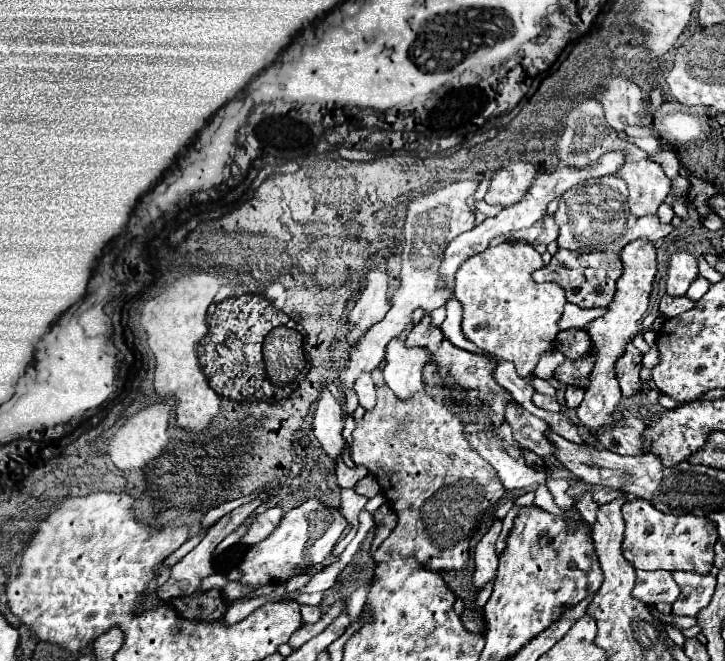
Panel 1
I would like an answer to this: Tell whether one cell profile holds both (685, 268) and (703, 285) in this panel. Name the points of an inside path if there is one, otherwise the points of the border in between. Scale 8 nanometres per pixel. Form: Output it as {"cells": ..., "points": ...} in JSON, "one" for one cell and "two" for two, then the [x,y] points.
{"cells":"two","points":[[685,295],[687,293],[687,290],[689,289],[689,286],[691,286],[691,284],[700,276]]}

